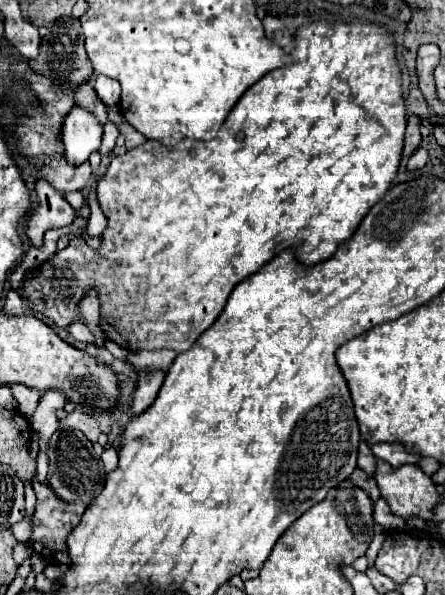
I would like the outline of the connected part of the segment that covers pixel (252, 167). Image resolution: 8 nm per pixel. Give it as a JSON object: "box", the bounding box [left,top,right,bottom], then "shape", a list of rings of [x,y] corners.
{"box":[18,20,406,352],"shape":[[[324,20],[306,24],[296,34],[296,48],[290,52],[294,64],[282,66],[274,72],[268,72],[262,80],[258,80],[252,88],[244,92],[244,96],[236,102],[236,106],[226,116],[218,136],[210,142],[198,142],[198,140],[182,140],[176,144],[176,152],[170,148],[160,146],[158,142],[146,140],[142,146],[128,150],[124,156],[114,156],[104,178],[98,182],[98,202],[100,208],[108,220],[106,230],[102,232],[100,250],[92,250],[86,246],[86,242],[76,236],[70,240],[70,244],[50,256],[42,266],[28,270],[24,274],[24,282],[18,288],[20,298],[24,298],[30,304],[30,310],[44,314],[50,318],[58,328],[68,328],[72,322],[84,322],[78,306],[82,298],[94,288],[100,298],[100,328],[104,330],[106,338],[116,342],[120,348],[126,348],[130,352],[140,350],[158,350],[158,348],[170,348],[174,352],[186,352],[196,338],[210,328],[210,324],[220,316],[220,312],[226,306],[226,300],[236,284],[240,284],[246,276],[260,270],[264,264],[268,264],[274,256],[278,256],[284,250],[294,250],[294,256],[300,260],[300,264],[318,264],[328,260],[342,244],[348,240],[360,220],[368,214],[368,210],[382,200],[386,190],[390,188],[392,180],[396,178],[398,164],[402,158],[402,142],[404,142],[404,130],[406,130],[406,106],[402,98],[402,84],[400,84],[400,68],[394,56],[392,46],[392,34],[386,32],[378,24],[370,22],[344,22],[344,24],[330,24]]]}

